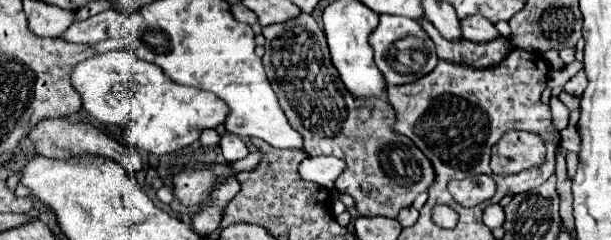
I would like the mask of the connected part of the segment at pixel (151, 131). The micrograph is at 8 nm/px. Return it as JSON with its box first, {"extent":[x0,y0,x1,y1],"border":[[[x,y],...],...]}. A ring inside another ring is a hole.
{"extent":[72,49,230,155],"border":[[[124,49],[78,63],[72,71],[72,85],[82,95],[82,105],[90,117],[100,123],[126,127],[130,131],[128,143],[154,155],[174,153],[192,145],[204,129],[224,125],[230,113],[230,107],[214,93],[178,85],[164,77],[160,67],[136,59],[136,55]]]}

